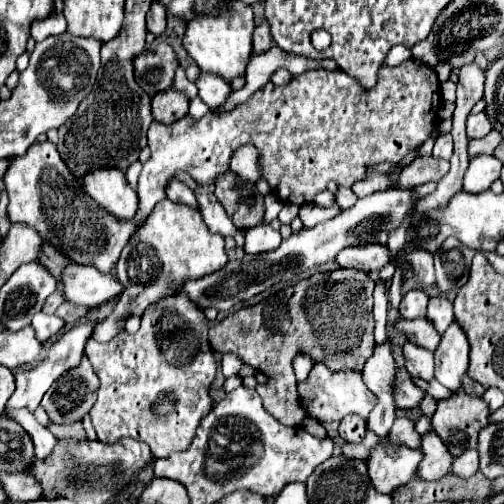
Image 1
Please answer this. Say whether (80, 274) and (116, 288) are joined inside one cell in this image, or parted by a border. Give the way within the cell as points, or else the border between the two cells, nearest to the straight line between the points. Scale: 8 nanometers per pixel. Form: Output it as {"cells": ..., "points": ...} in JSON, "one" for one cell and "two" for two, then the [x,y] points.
{"cells":"one","points":[[98,284]]}

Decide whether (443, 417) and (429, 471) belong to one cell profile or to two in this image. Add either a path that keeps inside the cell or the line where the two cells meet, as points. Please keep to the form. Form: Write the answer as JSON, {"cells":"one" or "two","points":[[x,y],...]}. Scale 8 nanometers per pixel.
{"cells":"two","points":[[431,430],[434,430],[440,436],[440,439],[442,439],[444,445],[448,447],[448,449],[451,451],[453,458]]}

